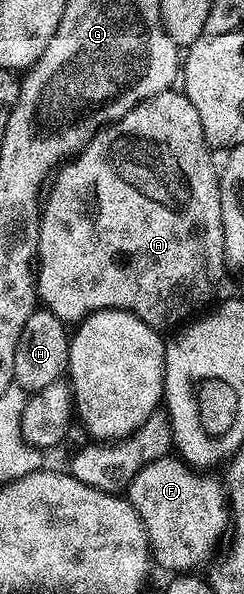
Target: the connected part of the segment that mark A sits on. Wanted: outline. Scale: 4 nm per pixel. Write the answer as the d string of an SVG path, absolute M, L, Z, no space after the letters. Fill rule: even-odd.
M171 88L153 95L147 101L130 109L120 121L115 121L106 129L99 130L99 134L82 149L78 157L66 162L58 170L57 176L54 178L55 186L53 186L53 181L50 186L51 194L49 194L50 189L46 194L39 220L38 300L64 323L78 323L99 309L120 309L141 319L150 329L171 331L182 326L192 315L198 314L200 312L198 309L214 295L215 288L218 287L219 280L223 277L223 269L225 270L219 174L217 161L214 161L211 156L213 153L201 131L201 115L197 115L197 107L193 107L193 103L189 103L186 93L178 93ZM210 229L211 253L207 253L207 232Z

